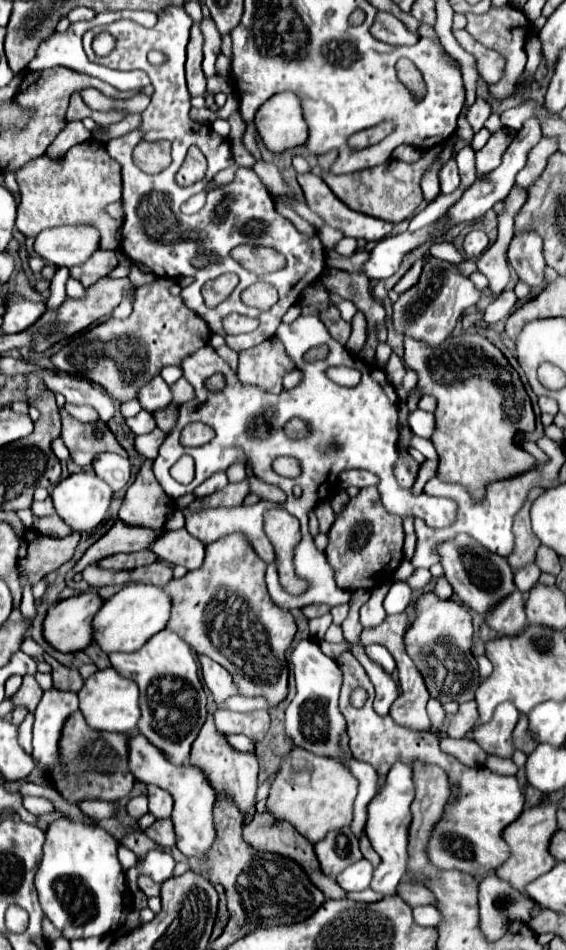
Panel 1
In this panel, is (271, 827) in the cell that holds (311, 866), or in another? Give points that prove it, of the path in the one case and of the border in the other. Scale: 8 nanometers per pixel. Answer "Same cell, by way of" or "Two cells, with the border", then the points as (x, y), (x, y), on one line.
Same cell, by way of (287, 850)

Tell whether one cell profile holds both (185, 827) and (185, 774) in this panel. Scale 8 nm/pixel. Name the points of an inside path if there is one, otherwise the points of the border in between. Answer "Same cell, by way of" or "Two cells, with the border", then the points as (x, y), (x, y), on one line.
Same cell, by way of (185, 801)

